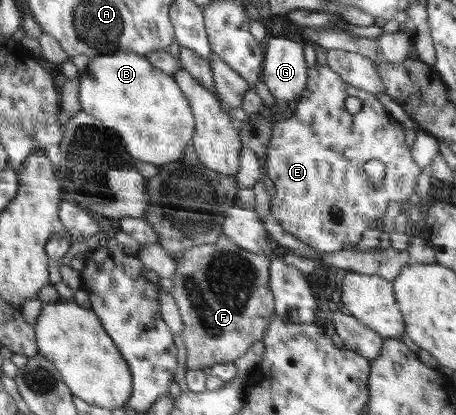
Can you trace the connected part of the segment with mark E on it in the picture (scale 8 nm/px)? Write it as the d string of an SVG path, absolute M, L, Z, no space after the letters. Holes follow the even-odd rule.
M321 60L308 68L306 89L297 100L296 111L291 117L275 121L267 147L266 175L274 182L276 194L271 196L271 213L284 231L298 241L310 245L314 253L326 255L354 247L366 234L376 228L383 216L392 212L391 203L408 201L416 189L421 167L412 159L404 142L404 127L385 110L385 102L373 93L354 87L326 66ZM348 97L358 97L362 108L357 114L349 113L344 106ZM378 159L385 165L385 178L381 187L368 182L364 163Z

